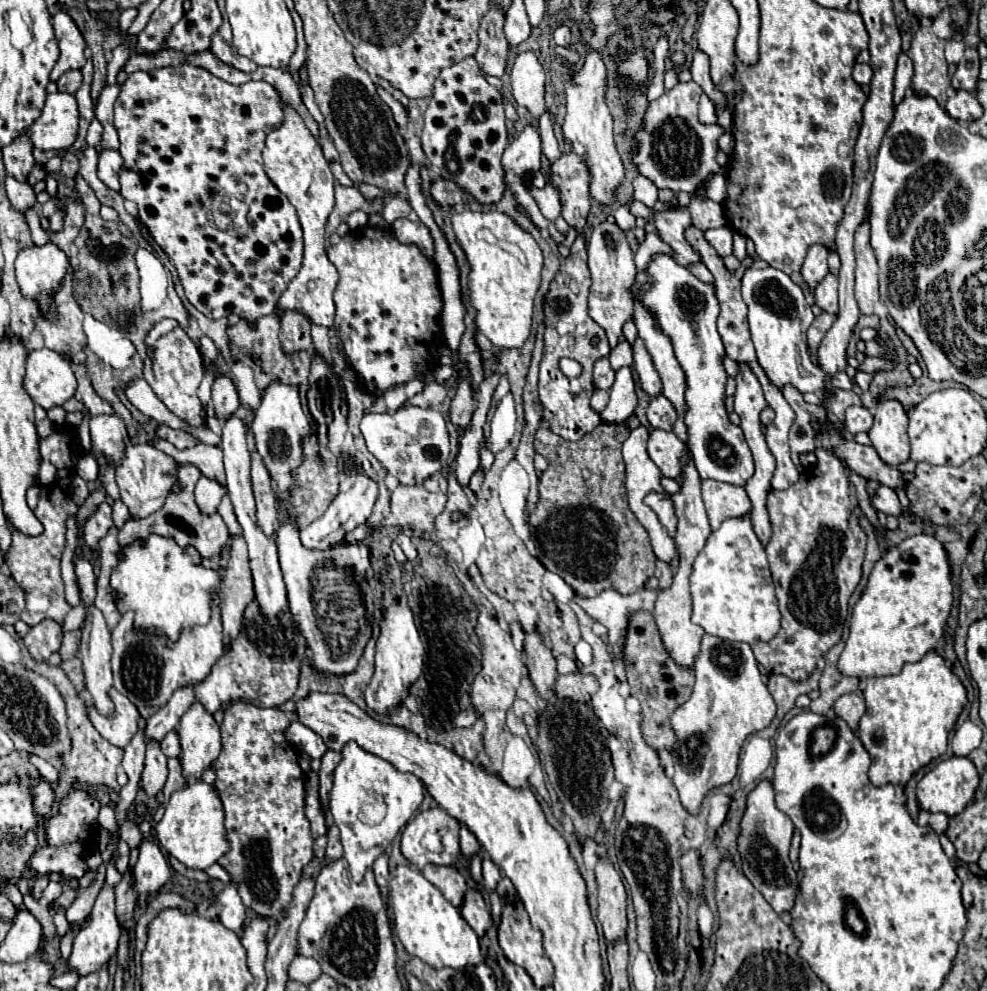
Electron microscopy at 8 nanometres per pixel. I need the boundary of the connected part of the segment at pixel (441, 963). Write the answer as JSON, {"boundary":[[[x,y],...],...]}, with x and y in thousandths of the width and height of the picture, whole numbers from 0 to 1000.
{"boundary":[[[418,874],[400,876],[394,884],[394,898],[396,898],[396,914],[398,914],[398,924],[400,924],[400,940],[416,965],[427,967],[431,973],[435,973],[439,977],[451,977],[451,975],[453,977],[471,977],[473,973],[483,975],[489,971],[485,945],[479,940],[479,936],[475,936],[475,932],[471,932],[465,916],[461,916],[457,910],[453,910],[451,904],[447,902],[447,898],[429,886],[427,878],[418,876]]]}

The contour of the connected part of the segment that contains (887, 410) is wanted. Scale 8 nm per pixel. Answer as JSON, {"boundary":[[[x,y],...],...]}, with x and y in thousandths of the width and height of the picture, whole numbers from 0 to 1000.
{"boundary":[[[897,404],[889,408],[887,428],[880,434],[880,442],[897,468],[911,470],[921,464],[919,418],[911,406]]]}

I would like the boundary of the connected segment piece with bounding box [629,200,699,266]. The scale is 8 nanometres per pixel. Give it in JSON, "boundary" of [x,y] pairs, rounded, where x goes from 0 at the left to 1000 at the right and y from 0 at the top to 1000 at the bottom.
{"boundary":[[[639,202],[637,204],[637,212],[643,220],[651,220],[653,224],[662,224],[668,238],[684,252],[684,262],[690,268],[698,268],[702,264],[708,264],[708,258],[702,254],[702,250],[698,250],[698,246],[694,244],[694,230],[700,226],[700,218],[694,210],[690,212],[680,212],[680,214],[670,214],[666,210],[658,210],[647,202]]]}

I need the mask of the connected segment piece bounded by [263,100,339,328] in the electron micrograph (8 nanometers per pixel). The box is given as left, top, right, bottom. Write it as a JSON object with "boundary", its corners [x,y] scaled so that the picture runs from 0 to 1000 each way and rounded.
{"boundary":[[[287,101],[283,105],[285,105],[289,119],[283,127],[277,127],[271,137],[268,151],[266,151],[268,174],[275,180],[275,184],[299,208],[303,222],[305,222],[305,230],[307,230],[308,245],[307,268],[305,268],[303,276],[295,283],[293,291],[287,295],[283,309],[287,313],[291,313],[291,311],[305,313],[316,321],[317,327],[336,331],[337,301],[335,299],[341,289],[343,276],[341,276],[341,270],[333,264],[331,254],[329,254],[329,226],[331,226],[331,218],[339,206],[339,198],[337,198],[339,180],[325,153],[325,147],[321,145],[319,137],[309,127],[309,123],[301,115],[301,111]]]}

